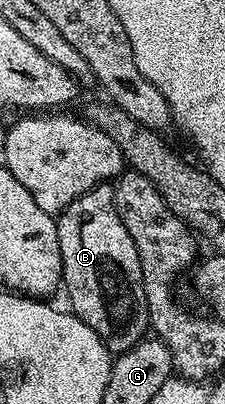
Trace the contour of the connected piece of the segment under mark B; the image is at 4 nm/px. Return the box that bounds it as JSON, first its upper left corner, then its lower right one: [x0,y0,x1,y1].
[56,183,149,355]

